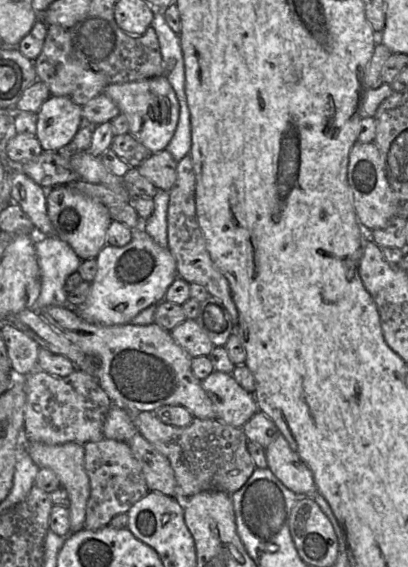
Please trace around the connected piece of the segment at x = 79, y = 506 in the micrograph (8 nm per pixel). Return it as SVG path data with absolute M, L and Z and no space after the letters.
M24 441L27 451L39 468L50 468L58 476L61 487L68 493L70 504L70 532L76 533L85 528L86 507L91 493L90 480L85 469L85 447L80 443L68 442L49 445L37 441Z

